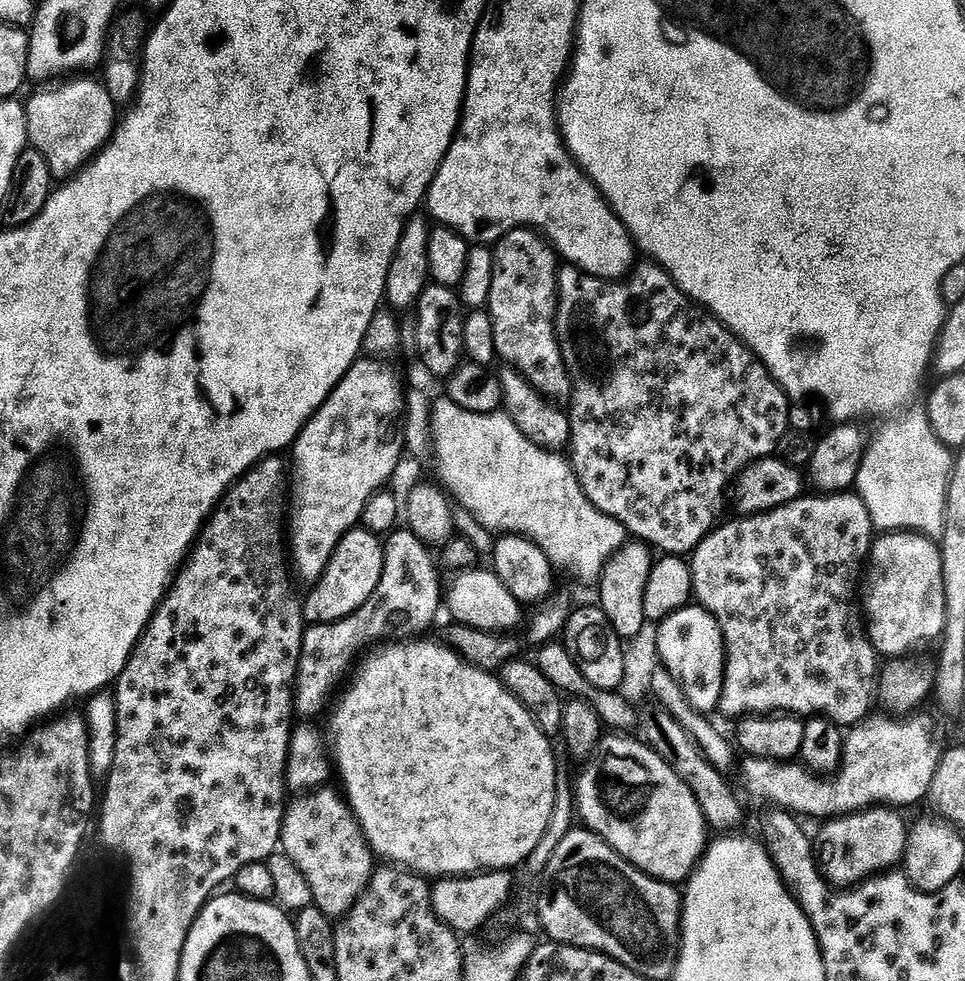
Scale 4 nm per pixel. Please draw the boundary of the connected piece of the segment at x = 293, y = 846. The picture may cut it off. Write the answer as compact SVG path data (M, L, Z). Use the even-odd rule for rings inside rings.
M331 786L318 787L307 794L297 795L296 801L289 803L284 809L284 825L280 831L282 852L288 856L289 862L305 876L313 892L315 907L321 908L329 918L347 917L348 911L356 905L359 896L363 896L374 871L374 853L372 845L364 837L361 826L352 811L349 801Z

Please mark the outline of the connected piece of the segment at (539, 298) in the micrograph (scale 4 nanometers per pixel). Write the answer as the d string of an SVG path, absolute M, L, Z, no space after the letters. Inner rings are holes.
M515 228L504 235L494 251L496 272L486 311L494 322L497 357L525 376L545 398L553 402L571 401L574 376L556 337L556 308L558 312L562 300L561 261L556 249L539 231Z

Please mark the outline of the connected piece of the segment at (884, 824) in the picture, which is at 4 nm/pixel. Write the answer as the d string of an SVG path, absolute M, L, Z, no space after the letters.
M869 810L856 815L841 815L829 819L824 832L832 839L832 844L824 848L828 857L823 857L822 868L827 879L840 890L852 890L865 882L871 881L881 874L887 873L887 868L898 865L905 859L910 835L909 825L896 810Z

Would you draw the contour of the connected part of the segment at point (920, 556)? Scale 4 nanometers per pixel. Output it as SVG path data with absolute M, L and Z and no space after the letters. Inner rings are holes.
M886 532L872 541L872 555L866 565L866 595L862 600L866 613L868 641L884 658L907 656L927 640L939 641L947 624L946 582L943 580L941 545L918 532Z

